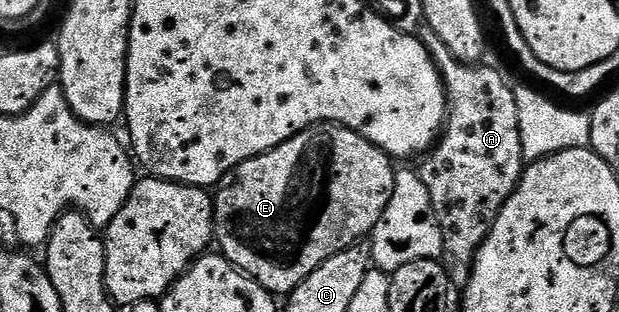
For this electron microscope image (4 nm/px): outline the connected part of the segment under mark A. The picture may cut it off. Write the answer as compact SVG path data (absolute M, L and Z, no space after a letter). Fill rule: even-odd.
M426 30L424 34L425 47L433 55L441 71L441 80L445 82L447 118L439 142L420 160L419 174L423 185L427 185L427 193L431 193L431 205L435 205L435 217L439 221L445 246L443 262L452 286L464 289L469 283L469 269L473 266L477 250L483 245L487 233L491 233L495 217L499 217L527 166L523 141L519 137L519 105L515 101L514 88L509 87L508 81L499 72L492 71L486 65L460 63L435 32Z

